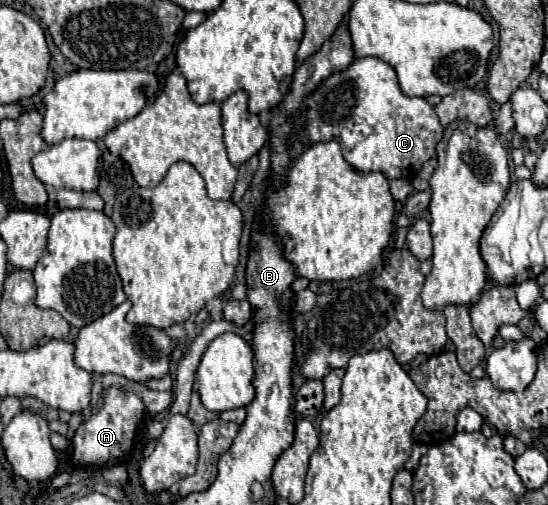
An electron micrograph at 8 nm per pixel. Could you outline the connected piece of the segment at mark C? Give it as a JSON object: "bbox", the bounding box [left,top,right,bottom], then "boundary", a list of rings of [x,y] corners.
{"bbox":[305,56,443,180],"boundary":[[[375,56],[357,58],[347,70],[329,76],[315,88],[313,94],[309,94],[305,106],[305,140],[311,144],[333,138],[341,140],[343,122],[347,122],[351,116],[365,118],[375,130],[377,144],[373,148],[355,146],[353,150],[343,146],[343,156],[353,168],[361,172],[379,170],[389,180],[411,178],[421,168],[421,162],[425,164],[429,158],[433,158],[433,146],[437,146],[437,142],[443,138],[443,126],[439,124],[433,106],[425,98],[405,96],[399,90],[395,70]]]}

